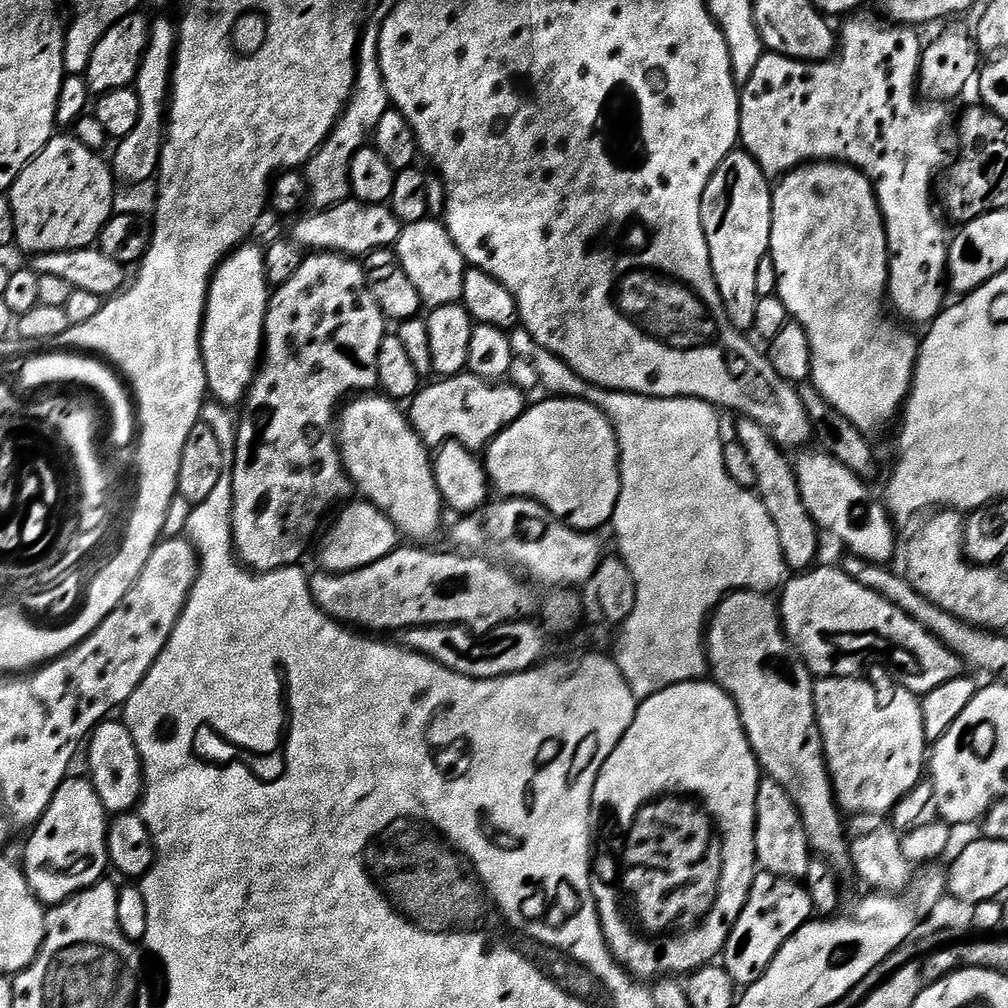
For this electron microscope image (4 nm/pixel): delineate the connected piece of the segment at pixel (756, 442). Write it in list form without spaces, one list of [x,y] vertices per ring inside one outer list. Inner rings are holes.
[[[740,418],[737,421],[735,443],[740,444],[742,450],[746,450],[754,466],[755,491],[763,500],[774,526],[778,526],[778,542],[782,542],[784,560],[789,569],[811,569],[817,563],[816,555],[820,552],[822,532],[817,528],[814,518],[810,518],[810,510],[806,510],[806,502],[802,502],[793,461],[789,453],[779,448],[774,438],[770,438],[770,434],[766,434],[766,430],[758,426],[758,422],[747,418]]]

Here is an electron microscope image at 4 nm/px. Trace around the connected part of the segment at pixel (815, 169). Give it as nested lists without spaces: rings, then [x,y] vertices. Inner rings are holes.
[[[813,162],[803,164],[801,168],[795,168],[793,172],[789,172],[772,190],[770,255],[778,274],[776,295],[786,306],[789,317],[795,323],[800,324],[802,330],[806,330],[806,334],[810,338],[811,384],[819,390],[822,398],[826,398],[826,402],[830,402],[830,406],[834,406],[834,410],[838,410],[838,414],[846,414],[846,418],[850,418],[850,422],[854,422],[854,426],[858,426],[858,430],[862,430],[865,434],[882,431],[892,419],[895,421],[901,415],[908,399],[908,393],[912,391],[912,379],[916,373],[916,360],[920,356],[920,340],[914,333],[907,332],[903,328],[903,326],[905,327],[903,323],[900,323],[901,325],[895,324],[888,317],[889,309],[886,307],[886,297],[888,295],[888,239],[886,238],[886,226],[882,218],[880,203],[870,178],[866,178],[866,174],[860,172],[857,168],[839,162]]]

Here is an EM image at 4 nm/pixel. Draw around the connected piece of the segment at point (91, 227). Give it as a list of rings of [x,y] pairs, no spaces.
[[[53,135],[52,141],[25,166],[22,174],[18,174],[10,189],[16,231],[15,247],[20,247],[27,254],[93,247],[99,241],[100,232],[106,222],[114,215],[112,184],[114,185],[114,177],[109,161],[101,153],[91,152],[86,146],[82,146],[82,142],[78,142],[75,135]]]

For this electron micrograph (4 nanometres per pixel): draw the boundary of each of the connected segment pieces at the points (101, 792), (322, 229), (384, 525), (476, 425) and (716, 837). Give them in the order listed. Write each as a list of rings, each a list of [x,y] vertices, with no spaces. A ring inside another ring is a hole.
[[[109,718],[96,726],[86,744],[88,768],[92,785],[109,814],[133,811],[144,794],[144,763],[140,761],[138,746],[130,730],[119,719]]]
[[[347,198],[340,204],[312,213],[313,216],[301,215],[295,221],[297,224],[292,228],[290,239],[302,249],[313,253],[338,252],[341,256],[363,258],[380,248],[391,249],[400,237],[400,219],[388,204],[367,204],[355,198]]]
[[[365,500],[346,507],[323,538],[320,546],[320,566],[328,572],[353,572],[362,566],[372,565],[390,555],[400,544],[400,533],[384,512]]]
[[[471,374],[440,378],[435,382],[437,384],[425,383],[406,408],[413,430],[420,436],[420,441],[429,446],[457,440],[464,448],[484,450],[526,409],[525,389],[517,388],[511,382],[493,382]]]
[[[711,679],[683,681],[670,685],[668,689],[639,701],[634,722],[630,722],[630,730],[622,734],[622,742],[614,746],[610,758],[602,766],[598,774],[598,782],[594,782],[594,794],[590,797],[591,807],[598,817],[598,824],[604,827],[604,844],[620,861],[612,868],[609,876],[597,875],[592,881],[592,893],[600,911],[600,921],[604,927],[604,936],[612,955],[619,964],[623,964],[635,979],[641,982],[652,982],[657,978],[684,978],[713,963],[723,953],[726,942],[730,938],[730,930],[734,922],[738,922],[738,914],[746,906],[746,898],[752,889],[752,883],[758,871],[756,863],[756,803],[762,779],[760,763],[756,761],[754,750],[748,741],[740,711],[735,702],[722,690],[720,685]],[[720,764],[732,764],[728,768],[728,777],[717,784],[700,784],[700,768],[704,772],[716,772]],[[656,816],[656,828],[648,824]]]

